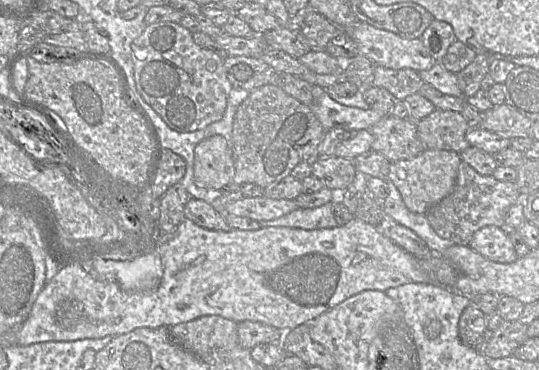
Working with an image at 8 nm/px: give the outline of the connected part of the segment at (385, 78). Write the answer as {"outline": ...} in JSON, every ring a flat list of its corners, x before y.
{"outline":[[376,66,372,85,388,90,398,101,418,93,424,85,419,73,411,69,391,70]]}

